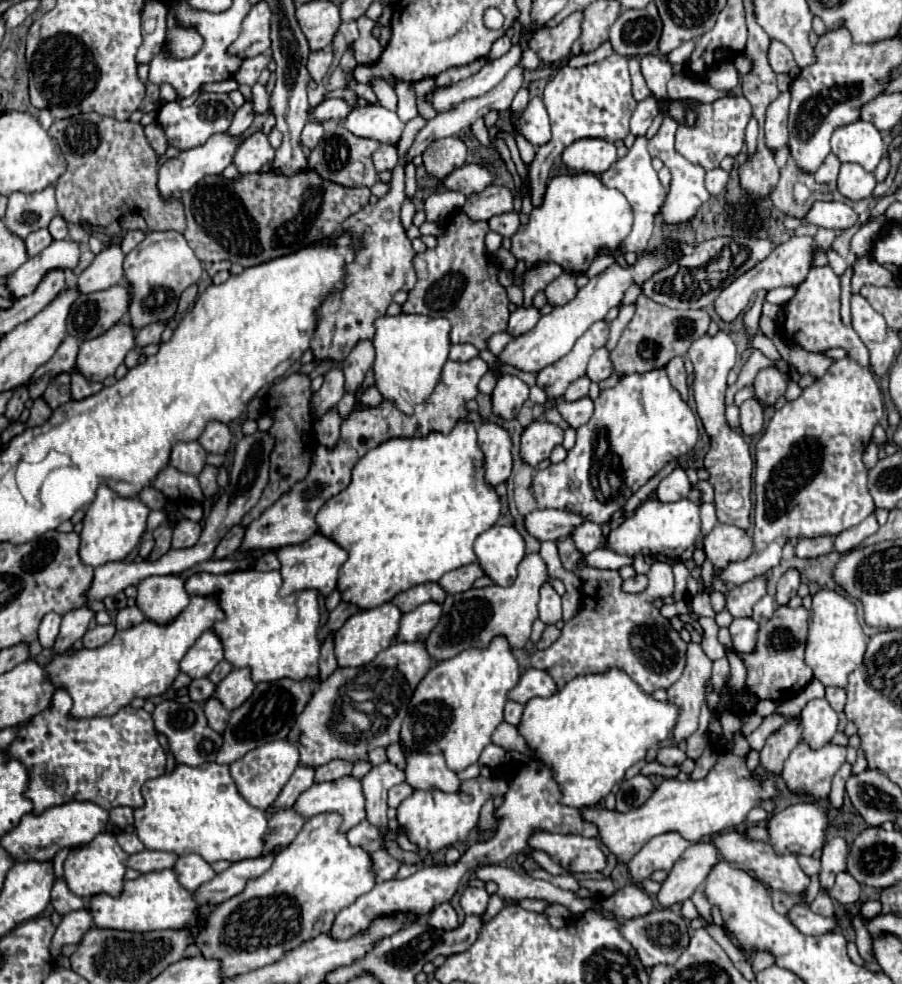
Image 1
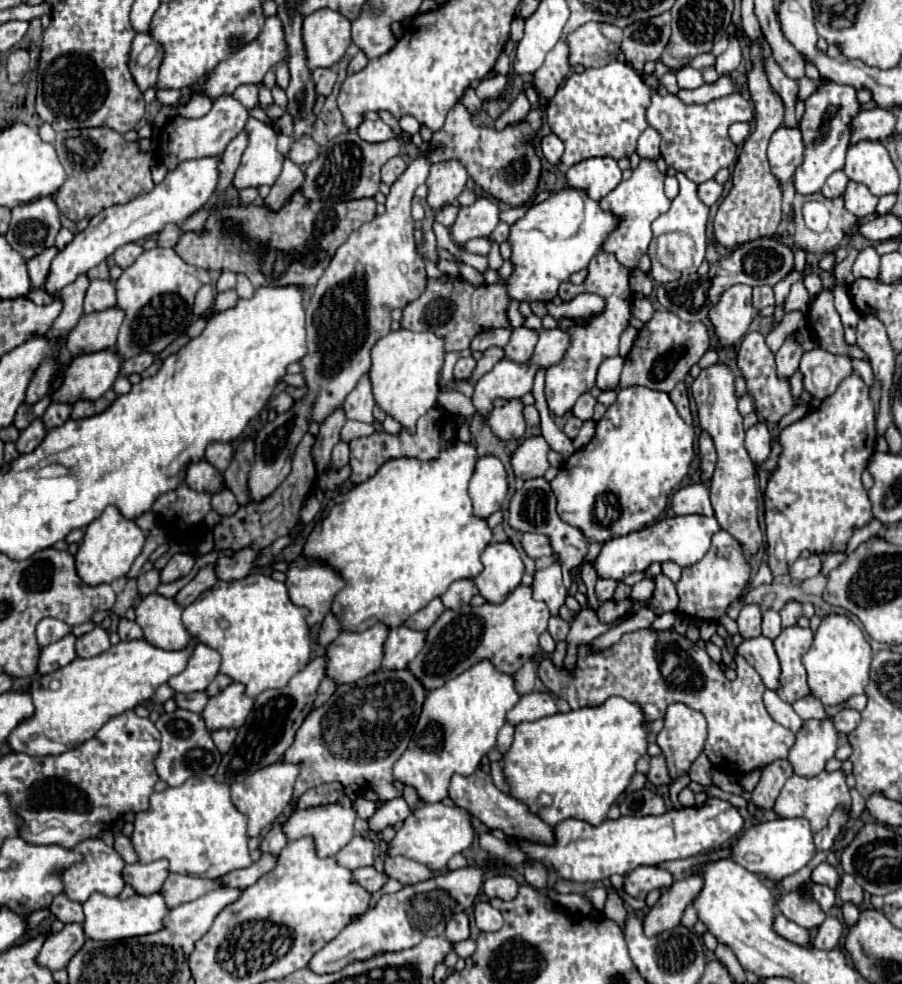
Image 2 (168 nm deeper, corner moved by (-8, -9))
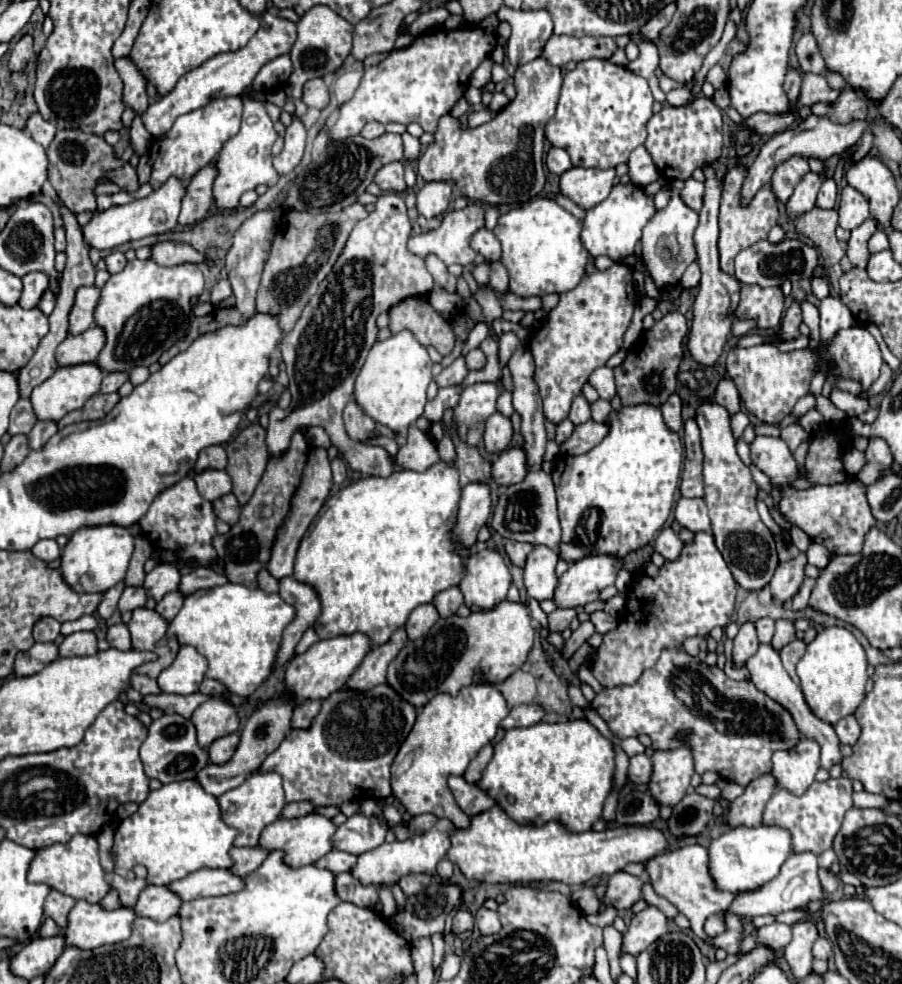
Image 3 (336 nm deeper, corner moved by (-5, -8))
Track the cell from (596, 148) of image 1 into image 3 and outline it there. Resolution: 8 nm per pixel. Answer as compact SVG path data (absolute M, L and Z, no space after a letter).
M572 168L560 176L560 194L570 198L582 210L590 210L600 204L614 186L614 168Z

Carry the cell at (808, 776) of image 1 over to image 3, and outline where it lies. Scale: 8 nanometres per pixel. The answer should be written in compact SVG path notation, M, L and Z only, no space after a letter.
M830 778L826 782L814 782L802 796L792 796L786 790L776 790L764 808L762 824L788 830L792 836L794 854L800 852L822 854L832 846L832 840L842 826L842 818L850 808L852 808L852 780Z

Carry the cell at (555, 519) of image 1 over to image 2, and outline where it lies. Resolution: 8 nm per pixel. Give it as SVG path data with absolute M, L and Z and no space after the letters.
M523 533L521 545L533 559L551 557L553 555L553 547L549 543L549 537L541 535L541 533Z

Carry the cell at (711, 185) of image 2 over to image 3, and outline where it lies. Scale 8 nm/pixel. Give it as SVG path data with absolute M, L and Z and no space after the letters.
M688 178L682 192L680 192L680 198L684 200L684 204L692 210L700 210L702 206L702 198L704 198L704 184L702 182L696 182L694 178Z

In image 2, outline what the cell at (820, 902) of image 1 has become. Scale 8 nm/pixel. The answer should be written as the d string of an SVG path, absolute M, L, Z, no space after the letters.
M825 917L825 921L821 923L821 927L817 929L813 945L819 947L819 949L837 947L841 935L843 935L843 923L837 917Z

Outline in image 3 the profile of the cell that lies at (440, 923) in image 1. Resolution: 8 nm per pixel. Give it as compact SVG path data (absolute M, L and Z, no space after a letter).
M458 910L456 916L454 916L454 924L452 924L452 932L454 934L462 934L462 932L468 932L472 930L474 926L474 916L466 910Z

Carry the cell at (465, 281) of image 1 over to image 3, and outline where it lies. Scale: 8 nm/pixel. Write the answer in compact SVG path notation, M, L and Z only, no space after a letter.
M404 298L400 304L392 306L390 308L390 330L392 334L398 334L400 330L410 330L422 346L434 346L444 356L452 352L454 342L456 342L452 326L424 298Z

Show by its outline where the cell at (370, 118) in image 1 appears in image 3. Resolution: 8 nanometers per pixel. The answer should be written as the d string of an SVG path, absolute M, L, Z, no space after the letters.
M368 122L364 128L362 128L362 132L360 132L360 136L364 136L364 138L378 138L378 136L382 136L386 130L384 130L384 124L380 124L380 122Z

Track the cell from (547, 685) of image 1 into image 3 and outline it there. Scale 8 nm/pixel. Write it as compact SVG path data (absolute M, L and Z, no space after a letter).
M518 704L500 722L500 726L504 730L510 730L510 728L526 728L526 726L538 724L542 720L542 716L544 716L544 710L538 704Z

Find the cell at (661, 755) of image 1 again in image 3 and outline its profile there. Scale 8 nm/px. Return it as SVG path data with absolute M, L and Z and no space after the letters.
M646 754L630 756L628 780L634 784L648 784L650 776L652 776L652 760Z

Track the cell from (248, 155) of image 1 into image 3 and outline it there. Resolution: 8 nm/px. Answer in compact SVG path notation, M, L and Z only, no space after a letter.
M244 92L242 96L242 104L244 104L244 112L242 112L242 128L238 132L238 136L230 138L228 142L224 142L222 150L216 156L216 178L212 184L212 192L214 192L214 204L218 210L236 210L240 196L248 190L254 190L258 184L266 184L266 186L274 186L278 182L278 174L272 166L272 144L278 138L274 124L266 112L266 102L264 100L254 100L248 92Z

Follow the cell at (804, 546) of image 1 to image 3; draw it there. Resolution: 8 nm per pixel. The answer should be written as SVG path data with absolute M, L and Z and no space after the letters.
M802 552L790 562L780 562L780 566L770 582L772 596L778 602L786 604L798 592L800 584L804 582L804 566L806 566L806 556Z

